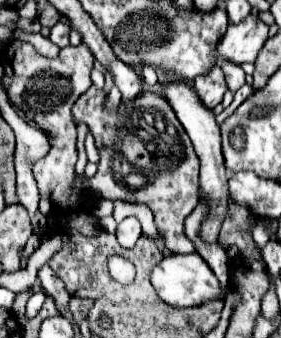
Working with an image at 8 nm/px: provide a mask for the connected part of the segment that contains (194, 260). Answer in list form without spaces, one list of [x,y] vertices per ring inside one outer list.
[[[198,252],[194,254],[170,254],[152,270],[152,286],[156,294],[170,306],[196,306],[204,300],[216,300],[220,294],[218,280],[208,264],[200,258]]]

